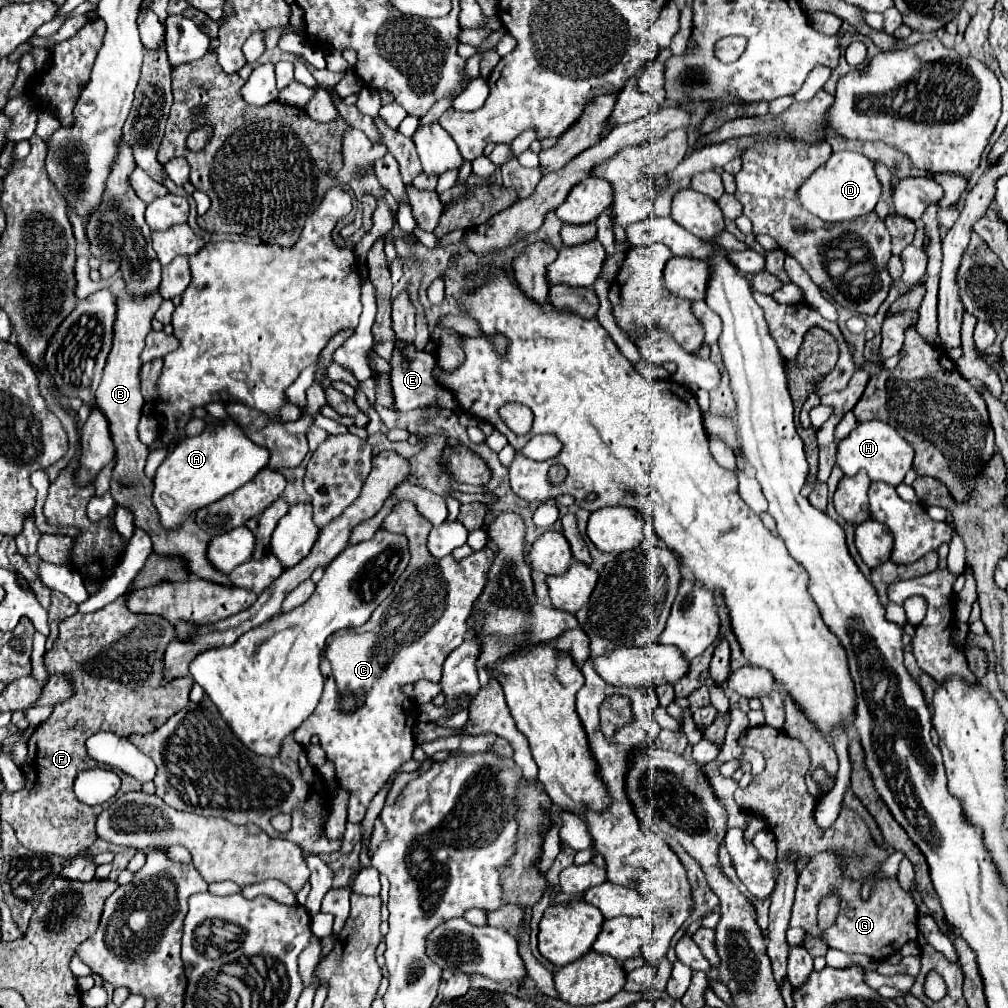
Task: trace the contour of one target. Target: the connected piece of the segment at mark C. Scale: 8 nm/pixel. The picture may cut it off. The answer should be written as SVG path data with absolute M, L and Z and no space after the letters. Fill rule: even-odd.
M399 502L383 520L383 528L407 536L411 562L403 576L397 580L393 594L383 600L371 620L351 634L333 634L327 650L321 656L321 674L325 680L323 696L313 714L293 732L301 746L309 746L313 734L319 736L327 760L335 766L335 778L343 790L349 792L347 822L359 824L365 810L385 780L405 762L413 752L413 726L417 710L401 688L417 680L441 680L441 664L461 646L467 632L467 618L473 610L493 550L483 548L465 560L457 562L453 556L441 560L433 558L427 550L427 536L431 522L425 520L413 502Z

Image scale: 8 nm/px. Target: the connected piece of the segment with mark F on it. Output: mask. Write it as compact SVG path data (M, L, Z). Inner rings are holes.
M125 596L117 598L103 610L95 610L91 614L77 612L75 616L65 618L63 624L59 624L59 636L55 638L51 650L45 652L43 660L49 676L67 674L71 678L73 696L61 704L55 704L51 718L37 726L33 736L29 738L29 754L23 764L25 788L15 794L3 792L1 796L1 820L13 826L17 838L25 848L73 858L77 852L95 842L97 814L103 812L111 802L105 802L101 806L87 806L81 804L73 794L75 776L95 764L95 760L91 760L91 756L87 754L85 740L97 732L113 732L117 736L149 734L165 724L165 720L169 720L175 712L185 708L185 704L189 702L193 680L187 676L167 682L161 676L161 654L173 638L175 630L165 618L129 612L125 608Z

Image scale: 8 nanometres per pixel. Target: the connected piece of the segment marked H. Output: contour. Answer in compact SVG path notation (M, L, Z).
M881 420L859 424L849 436L845 436L839 442L839 450L837 450L837 466L843 470L843 474L855 476L859 470L865 470L871 480L881 480L891 486L903 482L911 464L913 464L911 444L903 440L895 428L891 428Z

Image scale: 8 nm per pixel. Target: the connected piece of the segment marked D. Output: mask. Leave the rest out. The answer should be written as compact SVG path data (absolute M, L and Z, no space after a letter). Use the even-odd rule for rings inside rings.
M833 152L797 192L801 206L825 222L843 222L873 212L881 196L881 184L875 176L873 162L857 152Z

